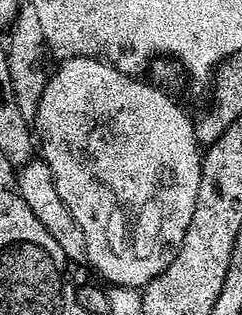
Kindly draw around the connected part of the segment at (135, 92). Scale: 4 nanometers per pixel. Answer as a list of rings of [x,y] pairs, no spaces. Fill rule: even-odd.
[[[79,57],[76,59],[67,59],[58,68],[53,68],[52,74],[46,80],[46,88],[40,97],[40,105],[38,106],[38,117],[36,120],[36,135],[40,140],[40,157],[48,165],[48,169],[52,169],[52,177],[56,181],[56,193],[60,193],[60,197],[64,201],[64,205],[68,205],[68,209],[72,213],[72,217],[76,217],[76,225],[80,225],[80,229],[84,229],[84,245],[86,246],[86,263],[92,268],[93,274],[98,275],[102,279],[107,279],[106,283],[115,287],[133,287],[137,289],[145,288],[146,284],[153,281],[154,278],[174,259],[174,254],[180,249],[180,245],[184,241],[184,233],[188,233],[188,225],[192,225],[192,213],[196,213],[196,193],[200,189],[200,173],[202,172],[202,156],[200,144],[196,133],[194,132],[195,120],[186,116],[186,111],[178,103],[173,103],[164,92],[158,87],[153,87],[150,83],[141,83],[141,78],[125,75],[120,73],[116,68],[111,67],[109,63],[98,57]]]

